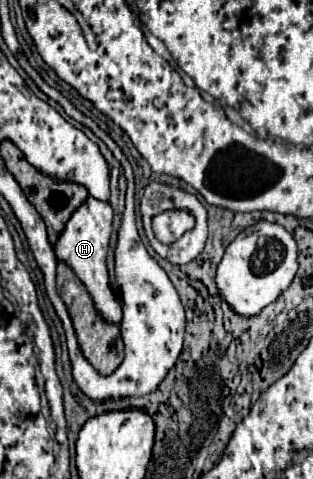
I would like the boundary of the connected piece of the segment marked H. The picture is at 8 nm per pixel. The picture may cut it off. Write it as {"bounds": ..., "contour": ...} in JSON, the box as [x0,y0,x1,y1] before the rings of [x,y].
{"bounds":[53,197,121,323],"contour":[[[87,197],[85,203],[73,211],[73,215],[65,223],[65,229],[61,231],[61,235],[53,247],[55,247],[55,255],[59,257],[59,261],[65,261],[77,273],[77,277],[85,283],[101,317],[109,323],[119,323],[121,321],[121,303],[115,299],[113,291],[109,287],[109,273],[107,273],[107,263],[105,263],[107,251],[109,251],[111,223],[113,223],[111,205],[107,201]]]}

